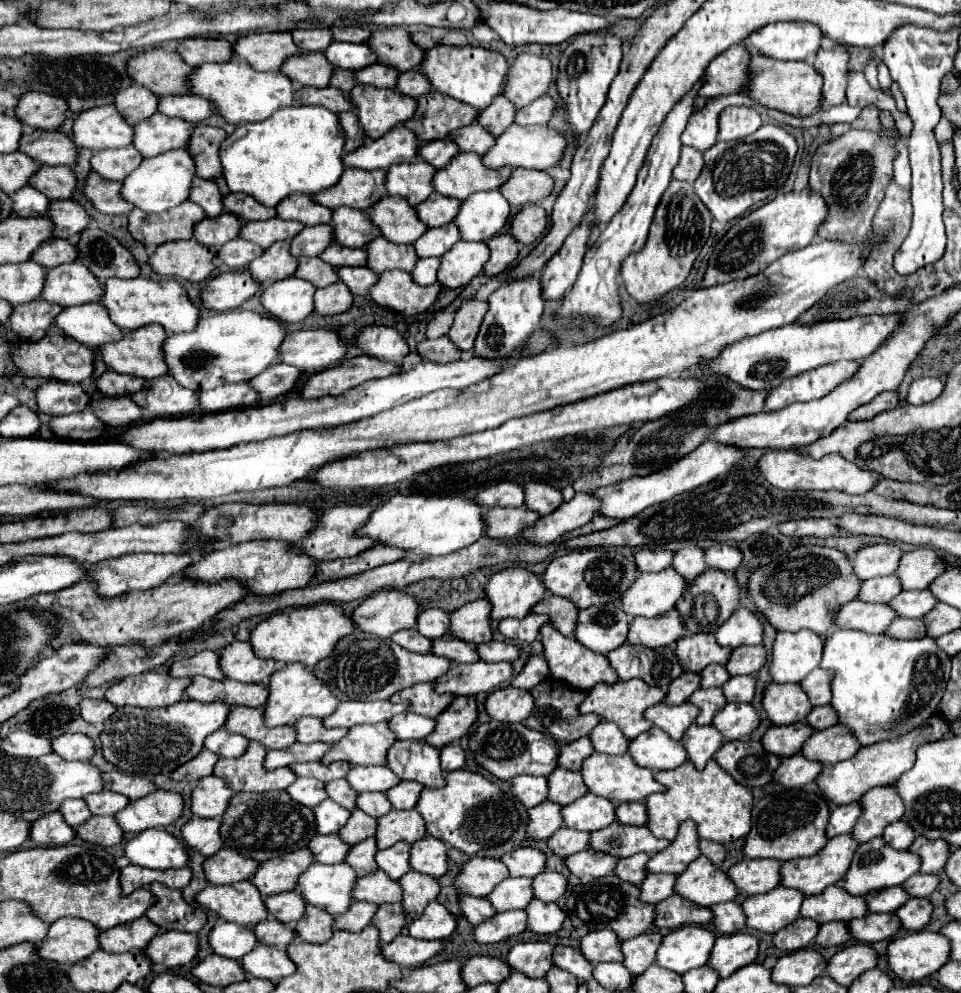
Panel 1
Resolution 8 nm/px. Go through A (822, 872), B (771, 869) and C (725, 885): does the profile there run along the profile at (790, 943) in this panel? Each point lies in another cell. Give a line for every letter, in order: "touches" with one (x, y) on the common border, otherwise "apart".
A: apart
B: apart
C: apart

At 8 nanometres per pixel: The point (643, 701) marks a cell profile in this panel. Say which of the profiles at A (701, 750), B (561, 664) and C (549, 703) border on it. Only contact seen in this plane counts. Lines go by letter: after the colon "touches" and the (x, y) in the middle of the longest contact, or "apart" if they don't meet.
A: apart
B: touches (603, 682)
C: touches (589, 712)

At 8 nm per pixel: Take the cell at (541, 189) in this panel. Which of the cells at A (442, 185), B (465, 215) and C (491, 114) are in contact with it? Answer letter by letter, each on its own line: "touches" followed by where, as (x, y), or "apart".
A: touches (507, 180)
B: touches (505, 197)
C: apart

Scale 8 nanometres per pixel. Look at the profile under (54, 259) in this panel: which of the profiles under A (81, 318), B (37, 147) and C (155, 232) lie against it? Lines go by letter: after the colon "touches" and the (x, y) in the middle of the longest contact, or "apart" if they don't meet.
A: apart
B: apart
C: apart

